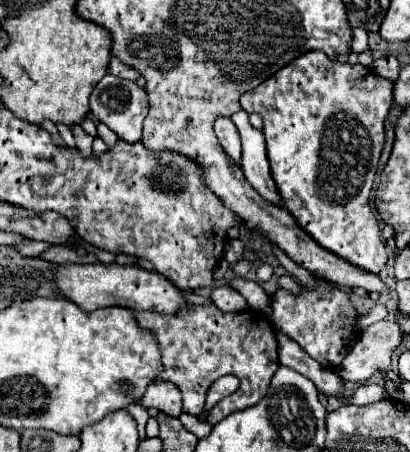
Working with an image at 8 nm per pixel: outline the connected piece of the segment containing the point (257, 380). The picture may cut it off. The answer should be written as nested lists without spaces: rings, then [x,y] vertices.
[[[187,305],[173,315],[139,311],[135,313],[135,319],[139,327],[149,331],[159,343],[163,373],[157,379],[169,381],[181,389],[183,413],[201,415],[207,389],[219,377],[235,375],[241,381],[239,389],[231,393],[231,397],[221,399],[215,405],[215,411],[209,413],[209,423],[213,425],[233,411],[259,403],[265,397],[271,377],[279,367],[273,325],[257,311],[247,309],[241,313],[223,313],[215,305]]]

